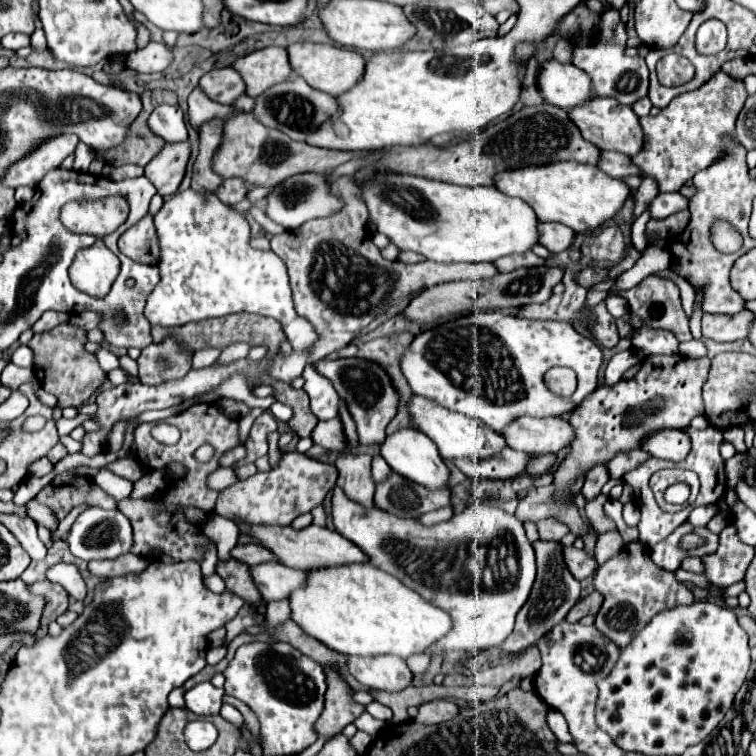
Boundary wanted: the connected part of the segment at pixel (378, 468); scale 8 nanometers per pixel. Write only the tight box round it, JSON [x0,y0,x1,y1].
[372,455,390,485]

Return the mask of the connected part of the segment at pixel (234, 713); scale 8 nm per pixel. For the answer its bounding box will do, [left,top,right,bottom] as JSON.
[220,705,244,725]

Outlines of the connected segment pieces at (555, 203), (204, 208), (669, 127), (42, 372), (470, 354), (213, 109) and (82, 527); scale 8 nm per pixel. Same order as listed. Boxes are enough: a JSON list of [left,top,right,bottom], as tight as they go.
[[496,161,630,235],[146,187,314,349],[632,71,746,193],[28,323,106,407],[402,311,602,431],[188,87,236,129],[66,507,132,561]]

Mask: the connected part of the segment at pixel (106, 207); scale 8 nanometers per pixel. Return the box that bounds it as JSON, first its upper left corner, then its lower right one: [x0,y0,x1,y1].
[62,197,128,237]

